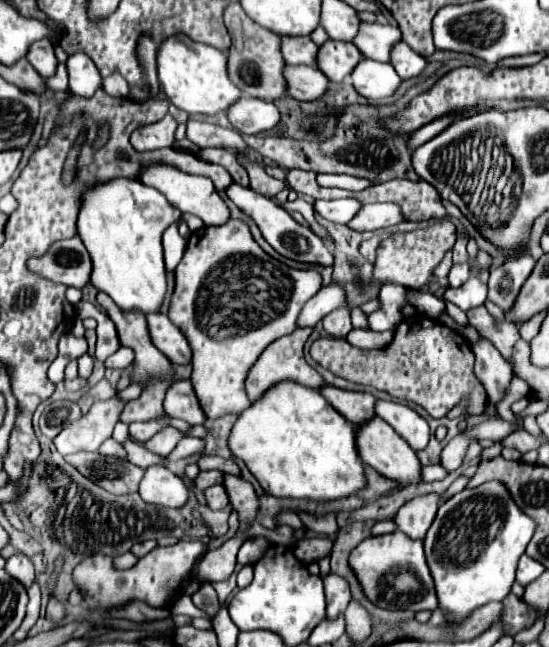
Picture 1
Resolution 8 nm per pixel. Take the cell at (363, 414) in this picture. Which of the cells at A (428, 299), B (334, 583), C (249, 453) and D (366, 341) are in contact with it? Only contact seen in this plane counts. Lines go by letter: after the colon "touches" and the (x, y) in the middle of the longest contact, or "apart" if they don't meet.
A: apart
B: apart
C: touches (336, 409)
D: apart

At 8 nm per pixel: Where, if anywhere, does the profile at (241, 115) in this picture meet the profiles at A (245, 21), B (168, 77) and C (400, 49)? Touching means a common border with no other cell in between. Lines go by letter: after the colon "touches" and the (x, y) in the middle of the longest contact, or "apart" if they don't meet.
A: touches (257, 97)
B: touches (233, 104)
C: apart

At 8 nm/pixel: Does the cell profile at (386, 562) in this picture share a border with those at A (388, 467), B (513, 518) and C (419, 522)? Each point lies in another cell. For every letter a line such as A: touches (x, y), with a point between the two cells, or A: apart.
A: apart
B: touches (430, 574)
C: touches (407, 535)

